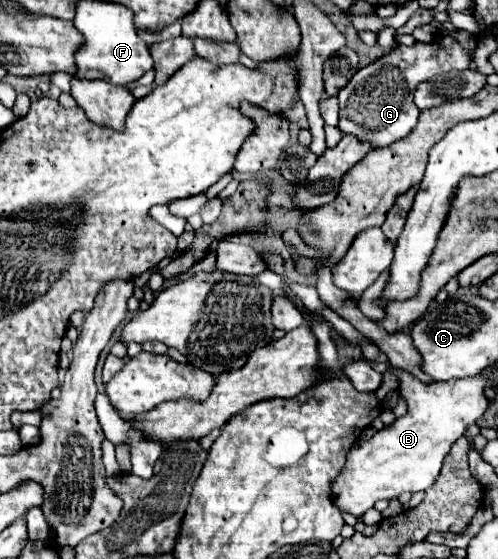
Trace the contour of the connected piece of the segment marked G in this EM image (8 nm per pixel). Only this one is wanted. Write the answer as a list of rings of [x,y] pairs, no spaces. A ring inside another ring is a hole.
[[[454,31],[444,39],[436,37],[432,43],[416,43],[412,47],[400,45],[372,65],[360,69],[338,93],[340,99],[340,129],[344,133],[354,133],[356,137],[366,137],[374,141],[374,147],[386,147],[402,137],[406,137],[420,115],[414,105],[414,91],[422,81],[428,81],[440,73],[452,69],[462,71],[472,63],[474,47],[478,37],[468,31]]]

